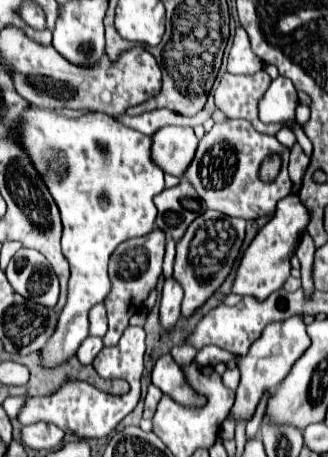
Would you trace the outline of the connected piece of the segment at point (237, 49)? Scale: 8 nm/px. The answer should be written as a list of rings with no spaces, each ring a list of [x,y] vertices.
[[[237,27],[233,47],[229,51],[227,71],[235,73],[235,75],[249,75],[249,73],[257,73],[261,69],[263,69],[263,61],[253,53],[245,29]]]

